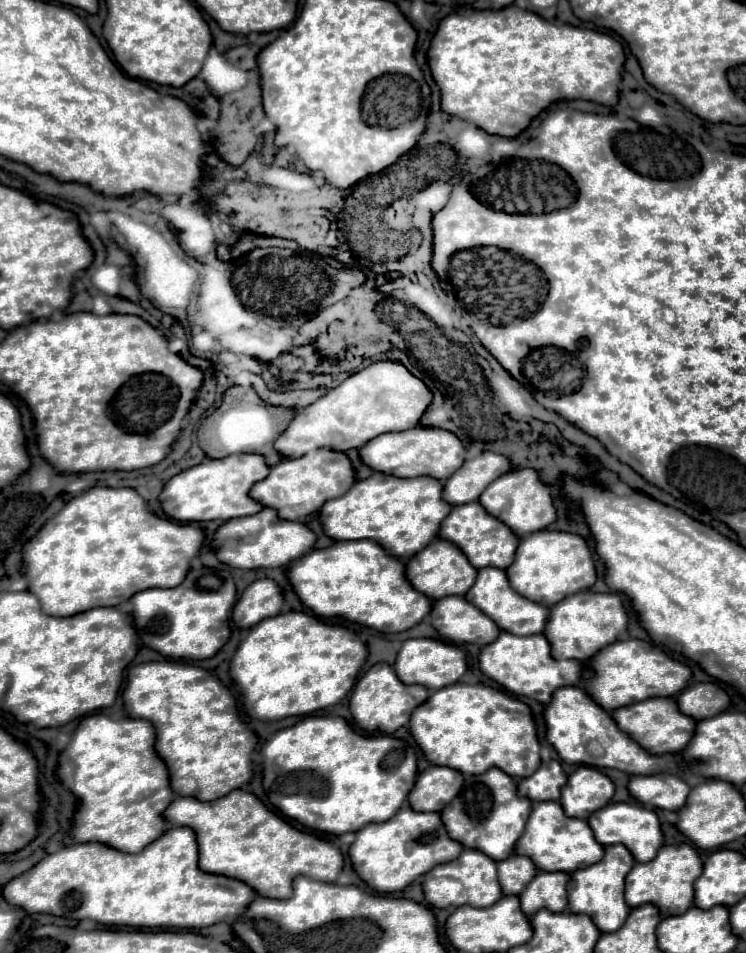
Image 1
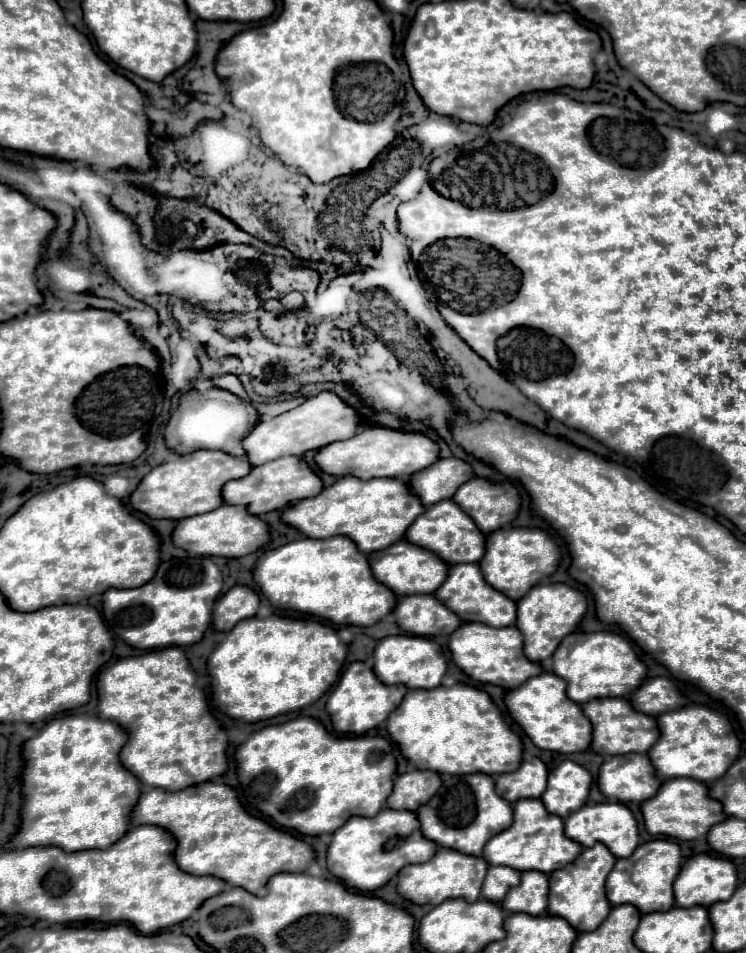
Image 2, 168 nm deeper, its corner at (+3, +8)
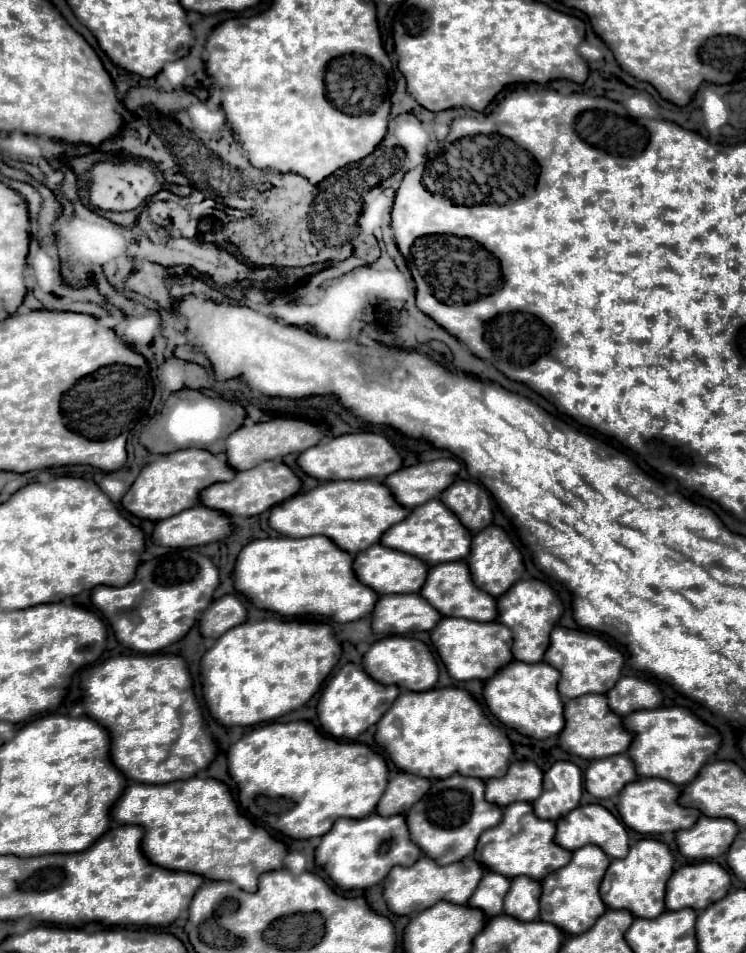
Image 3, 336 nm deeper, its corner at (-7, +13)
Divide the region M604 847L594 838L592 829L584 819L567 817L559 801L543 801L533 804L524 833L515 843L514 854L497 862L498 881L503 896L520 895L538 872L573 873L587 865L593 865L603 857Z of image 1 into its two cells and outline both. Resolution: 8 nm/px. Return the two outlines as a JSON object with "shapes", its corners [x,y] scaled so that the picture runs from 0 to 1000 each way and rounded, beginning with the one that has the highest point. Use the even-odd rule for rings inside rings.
{"shapes":[[[[728,841],[713,845],[702,874],[690,885],[689,896],[708,899],[723,915],[755,914],[763,917],[802,905],[808,899],[808,892],[810,889],[799,884],[787,861],[760,857],[749,841]]],[[[686,896],[681,901],[677,901],[677,903],[666,905],[666,915],[674,940],[684,940],[697,939],[705,929],[708,929],[708,927],[713,924],[713,921],[718,919],[718,916],[723,915],[723,912],[718,912],[716,906],[713,906],[708,899]]]]}

